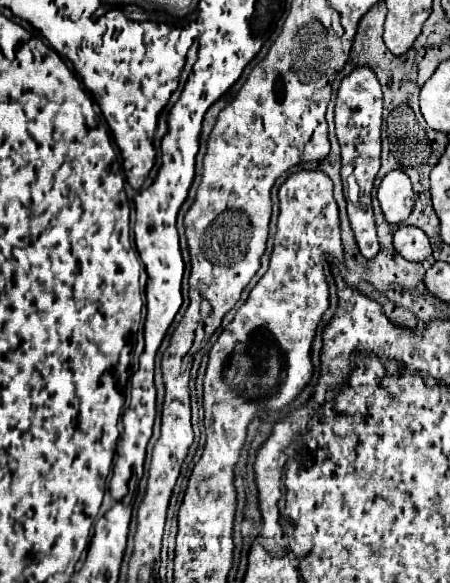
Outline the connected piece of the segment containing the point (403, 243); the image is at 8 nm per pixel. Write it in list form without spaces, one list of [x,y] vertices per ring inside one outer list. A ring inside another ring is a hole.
[[[401,226],[393,236],[395,250],[409,262],[423,262],[431,256],[431,244],[423,230],[415,226]]]

